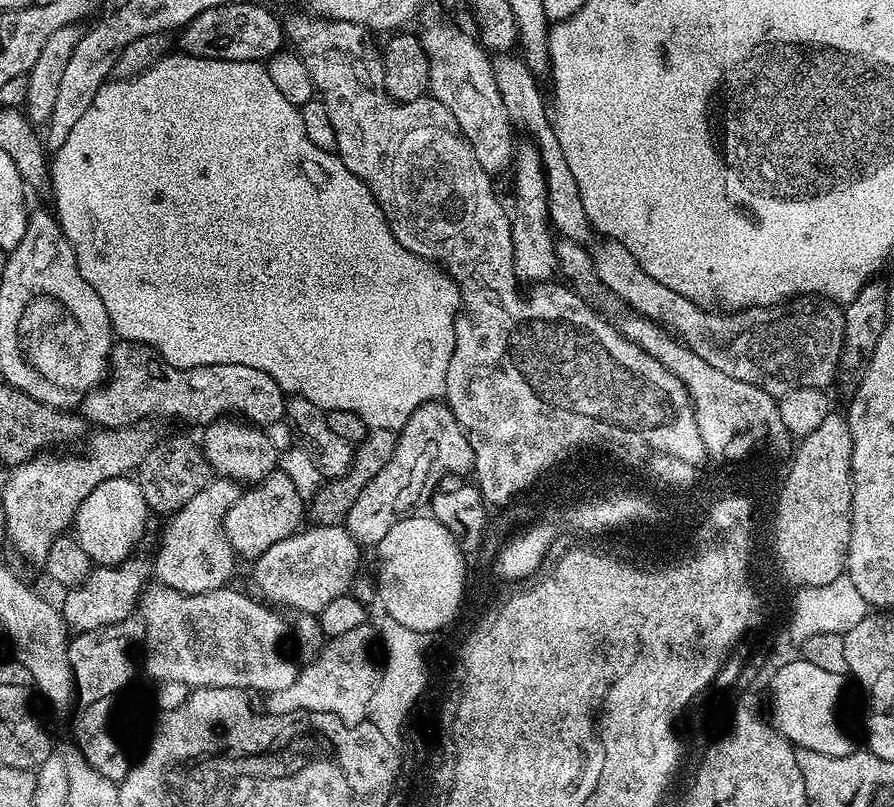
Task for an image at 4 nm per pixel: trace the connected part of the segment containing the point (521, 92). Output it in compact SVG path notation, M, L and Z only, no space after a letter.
M500 54L492 60L494 82L502 94L502 106L506 106L506 114L511 117L513 125L525 128L537 148L544 163L544 173L548 179L548 218L551 227L565 240L576 244L587 241L590 225L586 218L586 210L582 206L582 198L578 190L578 182L574 182L574 174L570 174L570 166L566 166L566 154L562 154L562 146L556 133L552 131L549 109L544 108L544 96L540 93L537 77L516 54Z

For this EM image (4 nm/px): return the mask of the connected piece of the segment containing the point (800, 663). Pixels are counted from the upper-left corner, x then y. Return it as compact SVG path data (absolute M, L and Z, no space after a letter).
M792 658L773 676L771 723L781 736L799 748L818 750L831 756L845 756L854 751L854 744L836 721L836 703L840 700L840 687L844 676L830 674L822 666L814 666L807 658Z

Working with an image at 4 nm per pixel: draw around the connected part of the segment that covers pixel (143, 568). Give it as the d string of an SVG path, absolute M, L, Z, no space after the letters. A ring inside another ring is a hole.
M133 554L112 568L93 567L84 583L77 588L69 588L63 593L62 615L65 624L73 633L93 632L111 624L129 619L137 611L140 594L150 580L150 564Z

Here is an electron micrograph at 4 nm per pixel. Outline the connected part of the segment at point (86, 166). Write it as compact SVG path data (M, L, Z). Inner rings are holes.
M183 54L172 55L161 55L152 67L135 79L113 81L100 88L94 102L90 102L90 110L80 112L75 117L77 120L73 122L72 129L69 130L68 137L64 140L64 145L57 150L56 156L54 152L50 160L50 188L51 191L56 191L54 216L59 221L64 237L68 239L76 254L76 265L82 278L86 278L86 282L90 282L90 286L94 286L98 298L102 298L102 306L106 306L106 314L112 319L113 333L124 342L147 344L148 347L158 352L163 360L170 362L176 368L197 368L203 364L254 366L254 370L262 370L266 374L270 374L270 378L274 378L274 382L278 382L278 386L283 388L285 393L304 397L311 403L316 403L323 410L329 412L353 411L358 418L364 420L369 429L399 430L403 428L404 423L410 418L410 414L414 414L414 410L418 406L444 395L446 370L450 366L450 354L452 346L456 342L452 326L458 315L458 289L453 284L451 276L441 271L431 260L424 260L421 256L402 254L400 243L392 238L392 231L388 229L388 221L384 218L384 211L380 209L378 202L370 194L370 190L341 162L335 151L328 149L327 152L324 149L327 147L321 146L317 141L308 137L299 107L286 102L286 98L282 98L282 94L278 94L278 86L274 86L274 82L270 82L270 74L261 63L230 64L213 62L210 58L198 58Z

